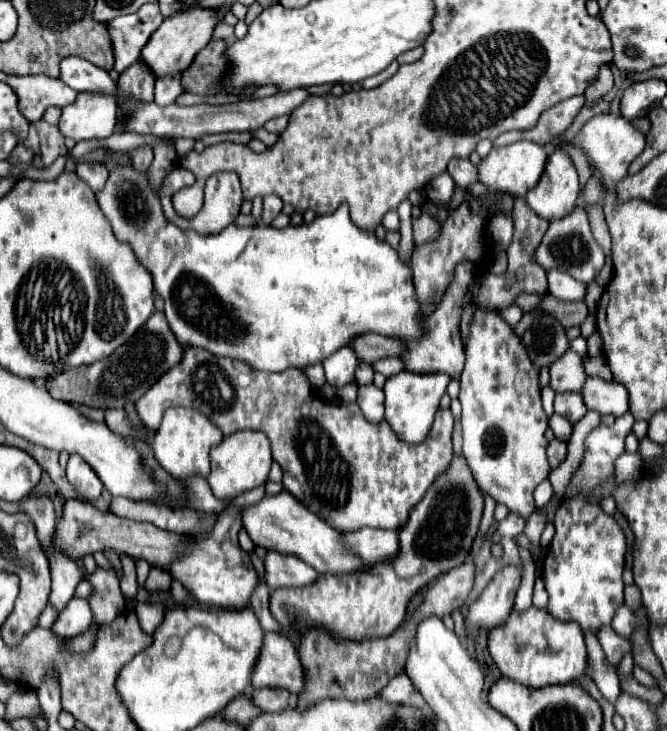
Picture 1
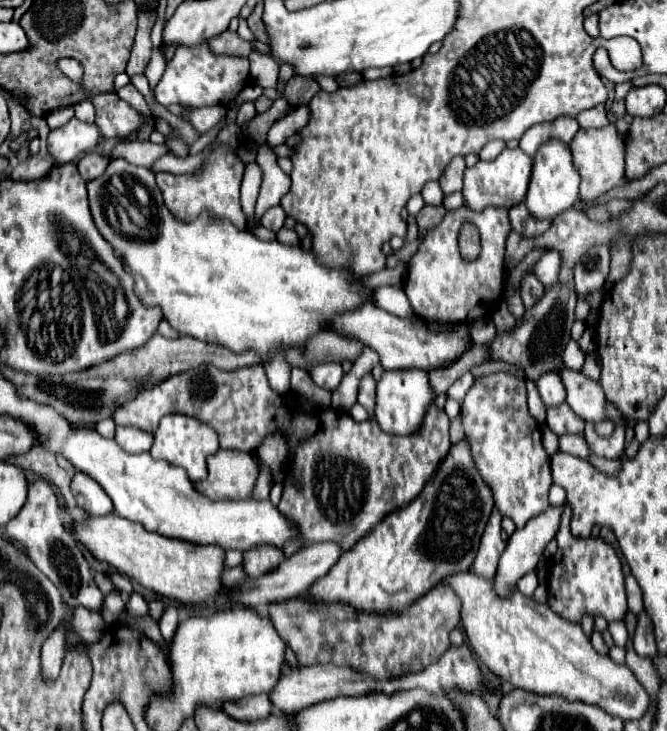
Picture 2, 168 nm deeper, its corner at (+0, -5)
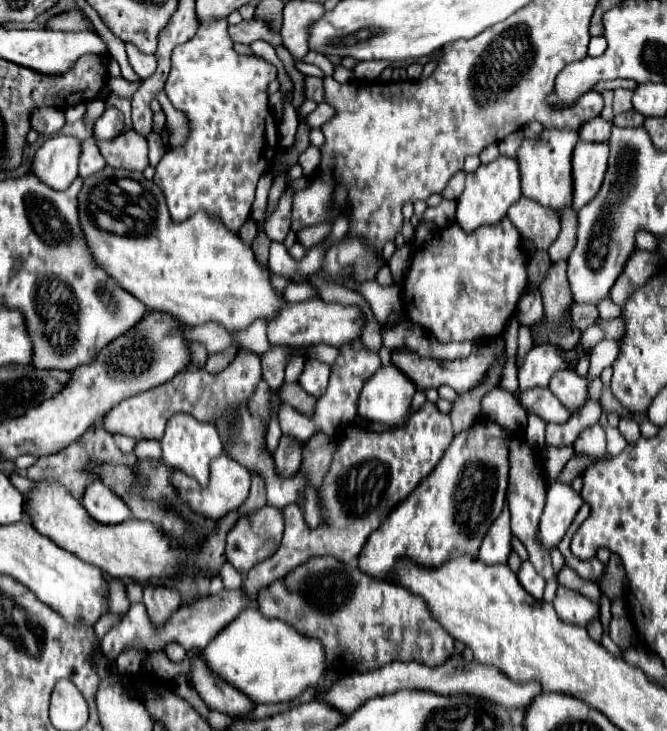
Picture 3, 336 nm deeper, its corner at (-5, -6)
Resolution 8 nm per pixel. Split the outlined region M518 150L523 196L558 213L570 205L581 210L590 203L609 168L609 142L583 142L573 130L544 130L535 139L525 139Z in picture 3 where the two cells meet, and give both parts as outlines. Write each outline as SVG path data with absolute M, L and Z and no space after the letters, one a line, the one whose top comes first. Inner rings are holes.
M544 130L535 139L525 139L518 149L517 161L520 164L521 191L525 198L553 208L558 213L573 202L573 150L579 141L578 131Z
M578 141L573 150L573 209L581 210L597 196L609 168L609 142Z

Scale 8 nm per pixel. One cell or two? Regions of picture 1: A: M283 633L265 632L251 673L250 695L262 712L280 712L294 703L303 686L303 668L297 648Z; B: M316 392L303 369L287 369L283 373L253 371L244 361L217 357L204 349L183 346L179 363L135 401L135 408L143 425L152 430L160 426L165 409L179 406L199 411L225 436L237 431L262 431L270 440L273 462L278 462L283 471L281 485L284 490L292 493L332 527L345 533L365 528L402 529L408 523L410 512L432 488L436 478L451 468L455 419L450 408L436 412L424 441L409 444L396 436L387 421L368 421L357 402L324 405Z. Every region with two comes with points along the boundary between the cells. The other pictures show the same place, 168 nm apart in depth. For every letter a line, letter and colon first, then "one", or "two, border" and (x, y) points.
A: two, border (250, 690), (274, 686), (285, 688), (294, 697)
B: one

